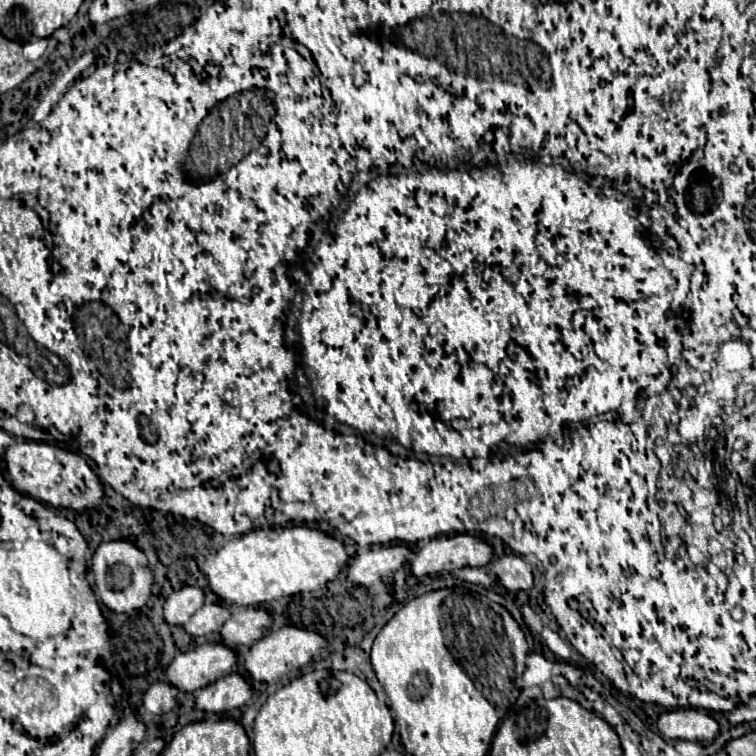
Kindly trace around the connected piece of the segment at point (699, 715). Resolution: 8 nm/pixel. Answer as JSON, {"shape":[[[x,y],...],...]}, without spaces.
{"shape":[[[673,709],[659,717],[657,729],[673,741],[705,743],[715,739],[717,723],[697,709]]]}

